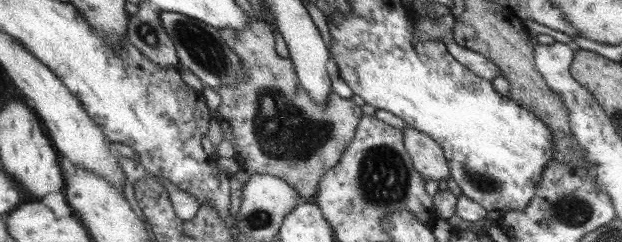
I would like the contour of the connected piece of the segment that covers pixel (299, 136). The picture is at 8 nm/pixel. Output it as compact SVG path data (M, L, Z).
M252 16L248 26L241 31L231 28L218 29L223 41L239 56L242 69L246 73L244 82L237 82L218 89L220 104L214 118L221 126L223 137L235 150L235 158L245 168L259 174L273 175L285 180L299 192L299 196L308 200L318 191L323 175L338 166L347 147L354 141L358 123L362 118L361 108L351 100L330 93L326 106L321 106L302 87L298 72L291 58L283 58L275 50L275 35L265 19Z

